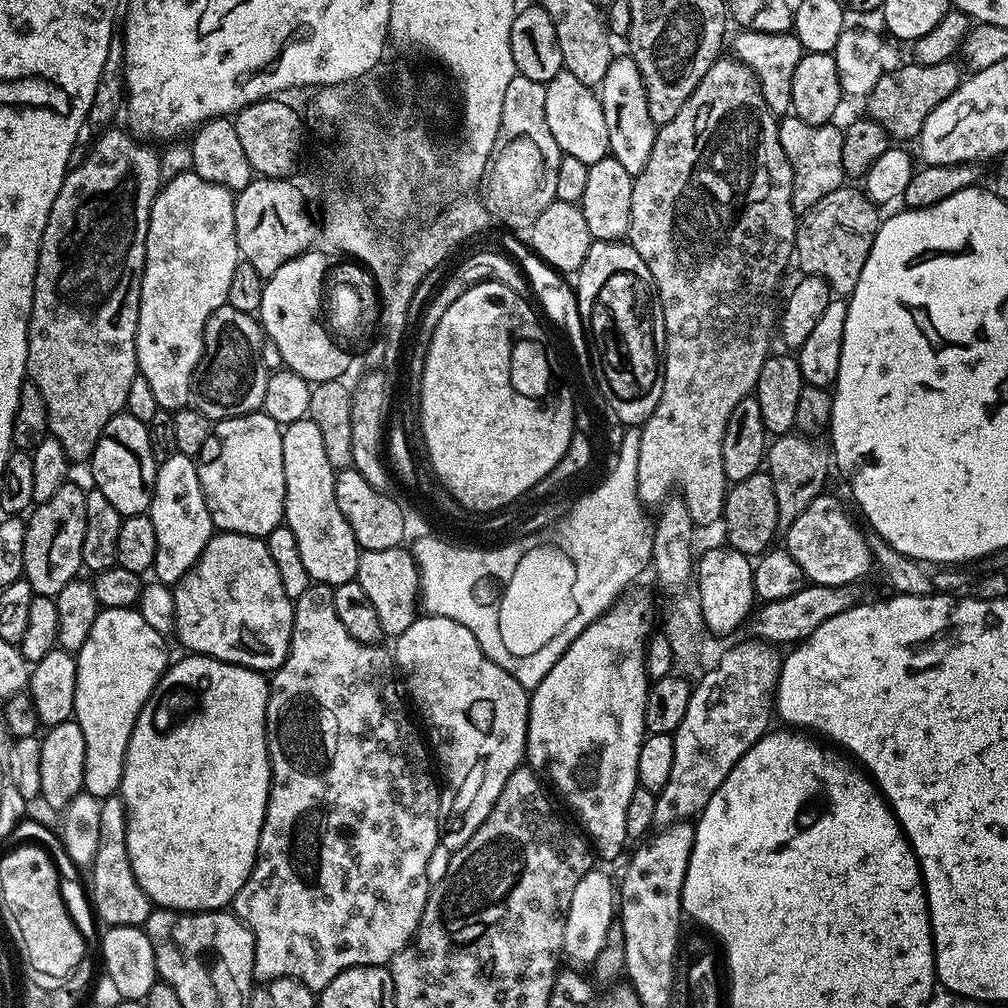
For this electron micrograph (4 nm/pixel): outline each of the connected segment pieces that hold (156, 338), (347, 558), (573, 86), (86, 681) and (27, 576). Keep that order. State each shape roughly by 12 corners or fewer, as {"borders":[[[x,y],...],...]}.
{"borders":[[[191,170],[152,203],[136,367],[191,401],[242,261],[229,188]],[[311,418],[283,425],[283,523],[306,574],[356,579],[362,549]],[[563,70],[544,89],[561,153],[609,155],[599,95]],[[136,608],[75,653],[84,791],[120,791],[142,706],[170,667]],[[65,482],[26,520],[23,579],[55,598],[82,572],[86,492]]]}

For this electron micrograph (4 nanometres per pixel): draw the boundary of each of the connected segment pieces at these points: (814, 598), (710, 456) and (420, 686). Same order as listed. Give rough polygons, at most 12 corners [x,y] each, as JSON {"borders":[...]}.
{"borders":[[[814,583],[761,603],[747,635],[795,646],[850,610],[852,586]],[[721,58],[632,182],[664,385],[638,494],[724,515],[798,214],[778,120]],[[462,622],[395,637],[445,781],[440,848],[525,759],[530,692]]]}

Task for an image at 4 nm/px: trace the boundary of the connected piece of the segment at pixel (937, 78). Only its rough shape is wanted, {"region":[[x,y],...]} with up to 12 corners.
{"region":[[955,59],[878,78],[867,115],[900,142],[960,85]]}

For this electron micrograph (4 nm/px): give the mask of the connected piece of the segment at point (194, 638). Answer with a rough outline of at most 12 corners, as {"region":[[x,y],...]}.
{"region":[[217,531],[174,586],[189,653],[271,674],[294,602],[261,537]]}

